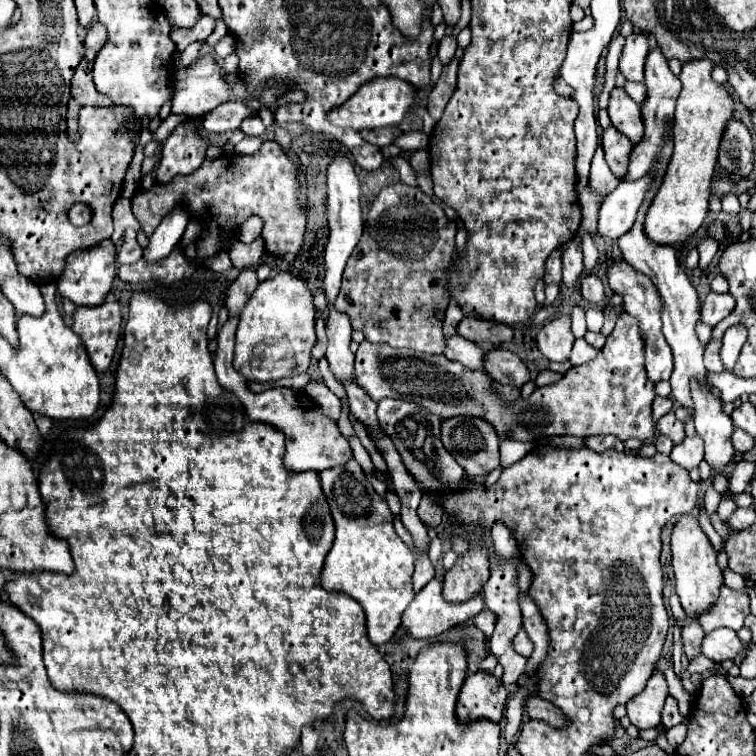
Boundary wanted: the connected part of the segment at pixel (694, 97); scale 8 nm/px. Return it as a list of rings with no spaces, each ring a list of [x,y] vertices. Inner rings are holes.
[[[708,60],[682,64],[682,92],[674,112],[674,154],[644,220],[644,234],[656,244],[672,246],[678,260],[686,240],[698,232],[708,214],[710,176],[718,162],[720,136],[734,112],[734,100],[722,84],[712,80],[712,68],[714,64]]]

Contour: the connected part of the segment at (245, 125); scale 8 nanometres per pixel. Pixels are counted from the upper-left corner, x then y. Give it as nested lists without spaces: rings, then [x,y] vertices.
[[[252,118],[252,120],[244,120],[242,122],[242,132],[246,136],[262,136],[264,134],[264,124],[260,118]]]

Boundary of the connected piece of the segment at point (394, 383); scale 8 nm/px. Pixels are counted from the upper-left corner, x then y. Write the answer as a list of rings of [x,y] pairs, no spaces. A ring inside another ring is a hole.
[[[626,312],[618,318],[616,328],[594,360],[570,368],[558,382],[538,388],[526,400],[516,398],[508,404],[494,392],[494,380],[484,370],[468,370],[458,362],[450,362],[446,356],[416,354],[414,350],[396,350],[394,354],[392,348],[374,346],[368,340],[364,340],[356,352],[356,380],[374,402],[384,398],[414,402],[442,420],[454,416],[482,418],[494,426],[502,440],[534,442],[562,434],[578,438],[612,434],[622,442],[630,438],[640,442],[656,438],[652,418],[654,382],[646,378],[644,342],[638,322]]]

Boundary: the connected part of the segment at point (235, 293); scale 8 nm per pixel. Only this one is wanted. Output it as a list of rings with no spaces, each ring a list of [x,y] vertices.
[[[246,268],[238,274],[238,278],[230,284],[228,288],[228,296],[226,296],[226,308],[230,314],[240,312],[248,298],[252,296],[252,292],[258,286],[258,278],[256,278],[256,268]]]

